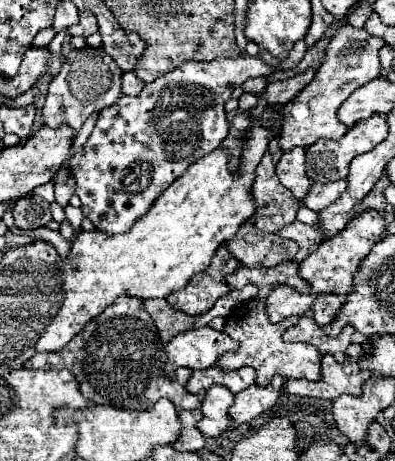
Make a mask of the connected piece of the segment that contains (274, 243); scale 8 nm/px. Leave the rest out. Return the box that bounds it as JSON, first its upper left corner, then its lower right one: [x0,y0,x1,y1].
[228,221,298,267]

